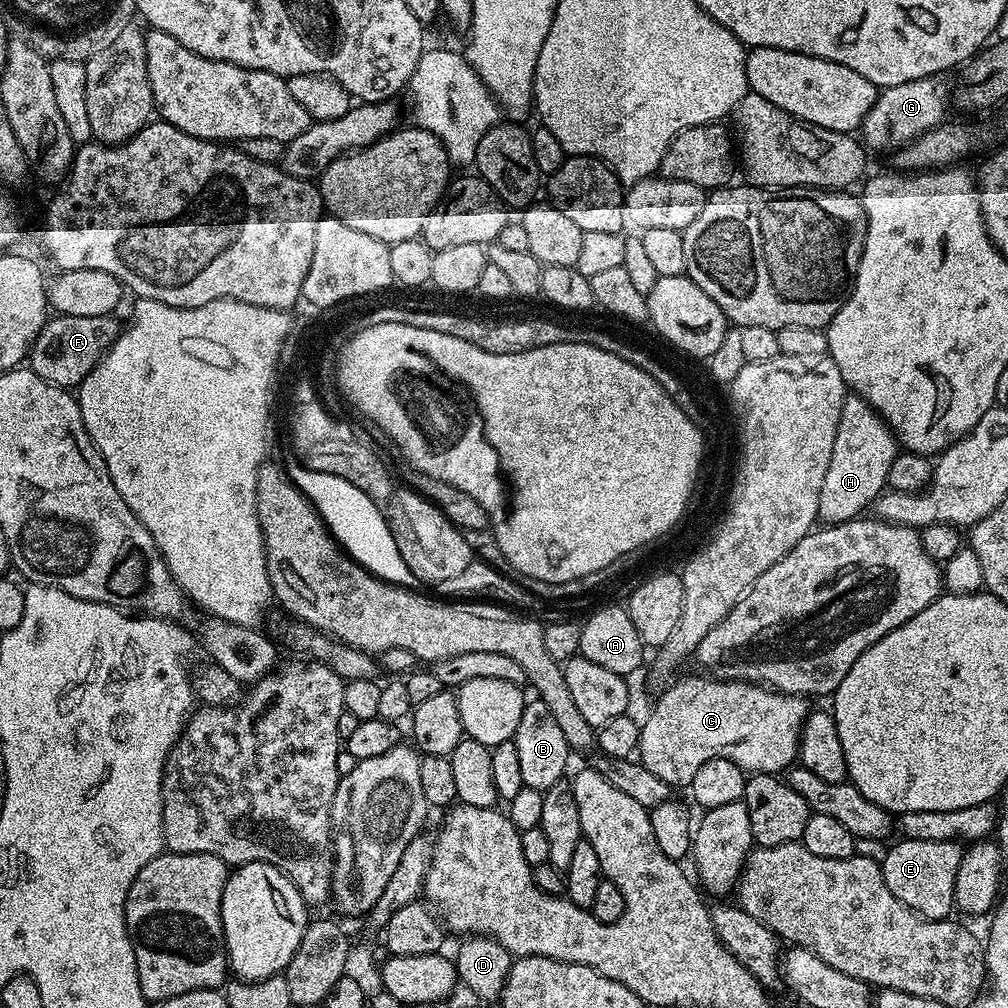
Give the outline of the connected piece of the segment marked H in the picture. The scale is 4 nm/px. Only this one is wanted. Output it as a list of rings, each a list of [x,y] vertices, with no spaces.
[[[845,395],[842,418],[838,418],[838,434],[834,434],[834,454],[830,454],[830,467],[822,481],[822,494],[818,498],[818,517],[825,525],[844,524],[855,520],[875,505],[885,491],[890,462],[898,454],[896,433],[882,417],[860,396]]]

